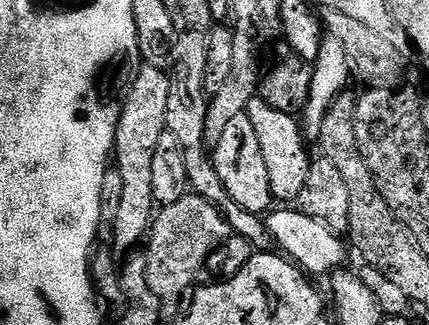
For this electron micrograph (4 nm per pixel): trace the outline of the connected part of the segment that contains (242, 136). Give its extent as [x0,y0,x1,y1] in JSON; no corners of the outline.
[211,111,275,214]

